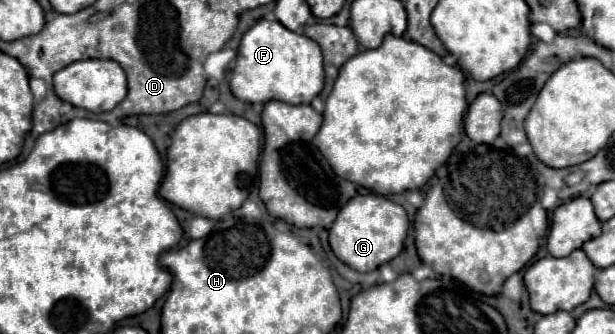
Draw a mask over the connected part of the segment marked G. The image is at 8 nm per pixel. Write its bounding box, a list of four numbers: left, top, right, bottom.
[330,193,408,271]

